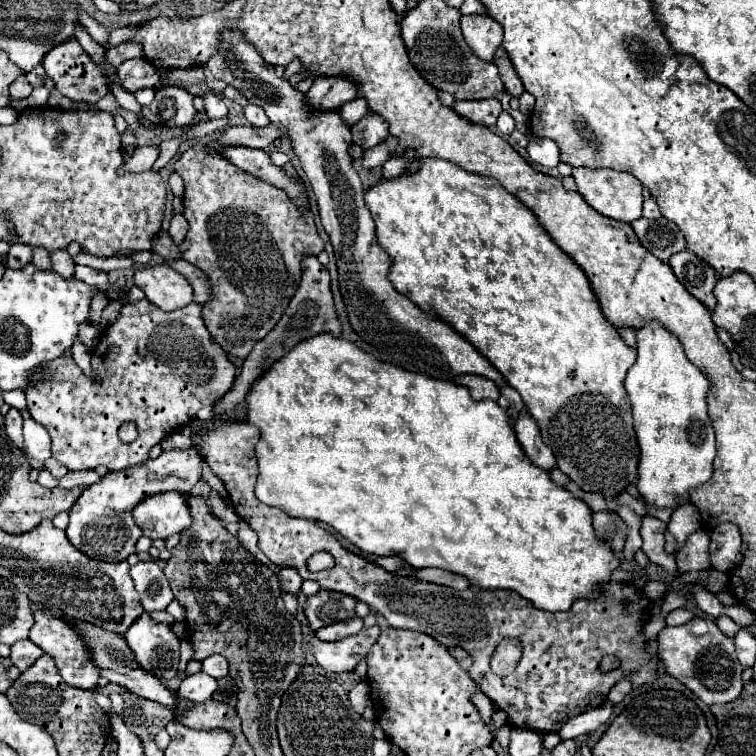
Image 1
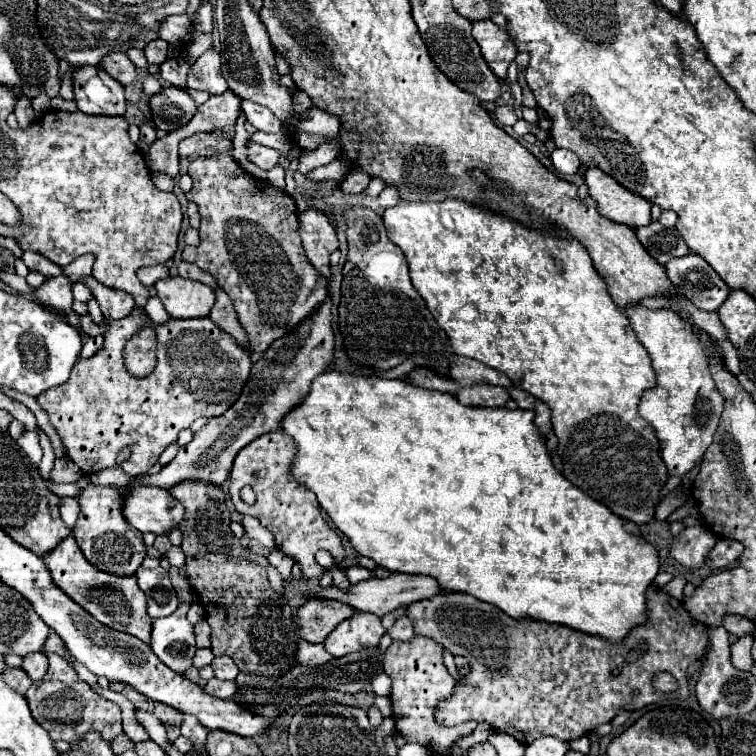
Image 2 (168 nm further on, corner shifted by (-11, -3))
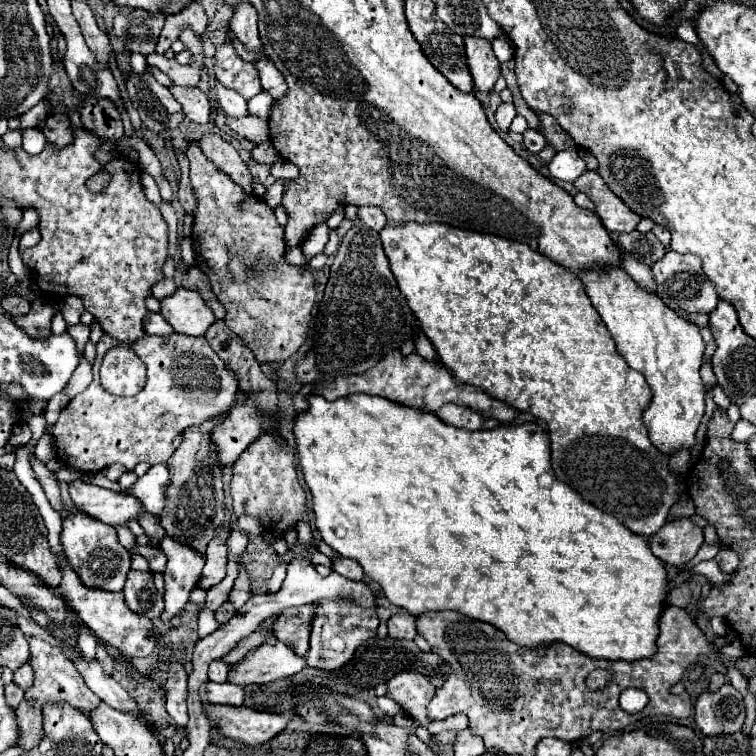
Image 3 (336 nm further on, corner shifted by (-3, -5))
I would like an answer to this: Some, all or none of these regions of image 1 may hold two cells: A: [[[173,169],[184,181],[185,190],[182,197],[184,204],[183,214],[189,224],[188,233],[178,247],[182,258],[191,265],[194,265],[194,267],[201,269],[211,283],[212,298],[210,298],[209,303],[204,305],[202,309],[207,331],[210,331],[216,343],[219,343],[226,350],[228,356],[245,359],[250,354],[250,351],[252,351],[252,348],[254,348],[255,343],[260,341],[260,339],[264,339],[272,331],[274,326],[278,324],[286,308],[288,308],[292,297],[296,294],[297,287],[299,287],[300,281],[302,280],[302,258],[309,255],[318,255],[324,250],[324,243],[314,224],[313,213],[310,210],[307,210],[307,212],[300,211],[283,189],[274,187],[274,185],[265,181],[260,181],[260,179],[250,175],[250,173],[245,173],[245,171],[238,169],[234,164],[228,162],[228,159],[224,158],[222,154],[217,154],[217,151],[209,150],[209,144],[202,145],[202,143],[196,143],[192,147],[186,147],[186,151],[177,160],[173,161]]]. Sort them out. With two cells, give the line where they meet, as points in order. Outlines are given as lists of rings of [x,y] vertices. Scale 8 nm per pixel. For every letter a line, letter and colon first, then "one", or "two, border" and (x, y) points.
A: one

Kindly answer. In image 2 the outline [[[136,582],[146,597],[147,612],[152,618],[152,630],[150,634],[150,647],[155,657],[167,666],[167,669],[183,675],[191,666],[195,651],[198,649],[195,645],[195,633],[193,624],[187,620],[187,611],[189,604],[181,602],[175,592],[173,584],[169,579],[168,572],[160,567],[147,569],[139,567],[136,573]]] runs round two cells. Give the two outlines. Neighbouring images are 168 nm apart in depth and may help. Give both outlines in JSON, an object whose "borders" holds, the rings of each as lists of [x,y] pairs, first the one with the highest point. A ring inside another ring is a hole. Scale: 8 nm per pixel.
{"borders":[[[[139,567],[136,582],[146,597],[147,612],[152,619],[171,616],[177,610],[180,599],[171,584],[168,572],[160,567]]],[[[187,602],[179,603],[171,616],[152,619],[150,647],[155,657],[167,666],[167,669],[183,675],[191,666],[195,651],[195,633],[193,624],[187,620]]]]}

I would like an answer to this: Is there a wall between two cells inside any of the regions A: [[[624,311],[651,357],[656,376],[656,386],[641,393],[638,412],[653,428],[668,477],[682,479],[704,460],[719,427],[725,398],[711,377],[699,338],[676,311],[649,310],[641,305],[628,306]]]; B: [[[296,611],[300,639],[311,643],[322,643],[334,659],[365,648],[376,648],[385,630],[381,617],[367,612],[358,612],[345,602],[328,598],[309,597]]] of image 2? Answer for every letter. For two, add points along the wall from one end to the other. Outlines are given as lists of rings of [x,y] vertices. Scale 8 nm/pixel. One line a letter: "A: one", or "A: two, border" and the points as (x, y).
A: one
B: two, border (357, 611), (343, 619), (322, 643)

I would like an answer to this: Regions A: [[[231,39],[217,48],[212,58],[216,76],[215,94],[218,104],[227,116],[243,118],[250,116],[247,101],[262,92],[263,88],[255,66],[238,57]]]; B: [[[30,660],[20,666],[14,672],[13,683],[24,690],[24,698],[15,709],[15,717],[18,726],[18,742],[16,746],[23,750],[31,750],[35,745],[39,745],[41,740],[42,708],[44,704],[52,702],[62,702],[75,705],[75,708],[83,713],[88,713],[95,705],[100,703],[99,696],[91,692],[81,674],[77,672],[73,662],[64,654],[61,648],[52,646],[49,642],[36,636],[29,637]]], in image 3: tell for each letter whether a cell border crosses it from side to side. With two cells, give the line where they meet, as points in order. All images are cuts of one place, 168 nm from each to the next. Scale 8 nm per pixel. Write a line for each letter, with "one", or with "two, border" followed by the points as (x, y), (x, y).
A: two, border (217, 81), (233, 89), (247, 100)
B: two, border (30, 662), (33, 683), (31, 687), (24, 691)

